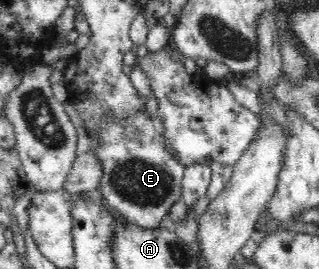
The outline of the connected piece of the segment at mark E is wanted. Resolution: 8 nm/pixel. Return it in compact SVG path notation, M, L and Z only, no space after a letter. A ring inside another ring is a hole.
M146 108L137 117L125 122L109 118L99 129L96 138L99 148L90 151L102 164L104 175L98 190L108 205L129 223L143 229L157 229L182 195L184 166L170 155L163 127L158 113L151 116Z

